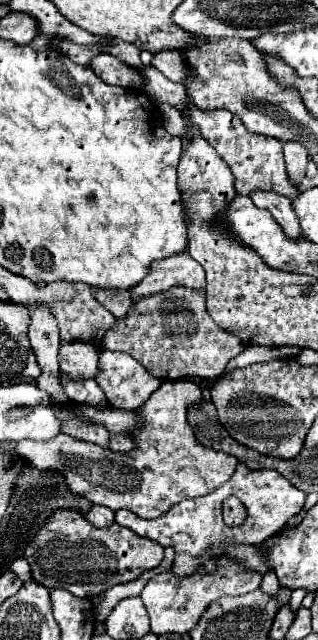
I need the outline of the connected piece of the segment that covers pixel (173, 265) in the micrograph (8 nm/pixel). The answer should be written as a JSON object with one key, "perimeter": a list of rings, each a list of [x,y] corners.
{"perimeter":[[[187,252],[171,254],[169,258],[151,262],[147,276],[137,284],[131,286],[131,294],[139,300],[149,294],[163,292],[173,286],[187,286],[187,288],[203,288],[205,286],[205,272]]]}

